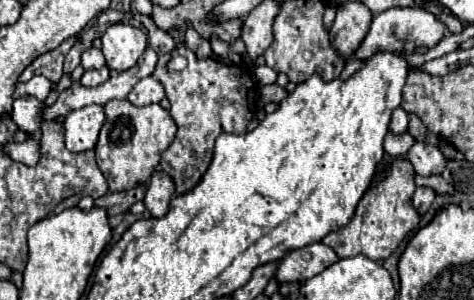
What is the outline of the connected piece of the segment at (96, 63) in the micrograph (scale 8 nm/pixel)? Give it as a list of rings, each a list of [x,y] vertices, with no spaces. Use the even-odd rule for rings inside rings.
[[[95,47],[85,49],[81,55],[81,65],[83,65],[83,69],[101,69],[105,65],[105,57],[103,57],[101,49],[95,49]]]

